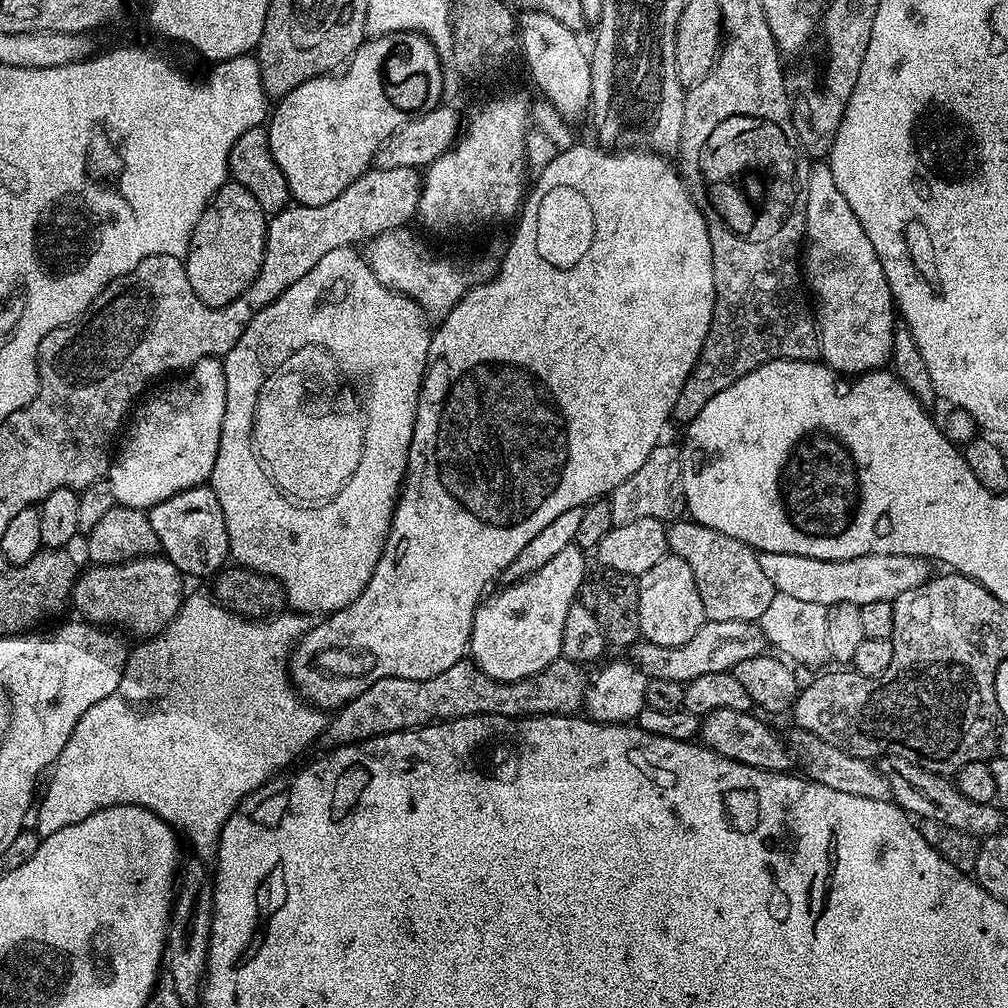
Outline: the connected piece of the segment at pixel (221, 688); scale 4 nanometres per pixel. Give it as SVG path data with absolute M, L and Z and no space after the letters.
M189 591L185 595L184 603L180 605L180 612L163 628L158 635L145 639L137 648L131 649L128 664L124 667L122 680L114 689L114 694L102 698L102 702L94 702L82 718L78 718L78 726L74 726L74 734L66 738L66 746L62 746L62 754L58 754L56 763L50 769L52 777L48 780L48 789L44 797L39 797L38 807L34 812L36 825L34 831L43 838L66 826L74 826L82 822L82 818L90 818L103 808L110 806L142 806L154 814L158 814L173 828L188 835L190 843L196 847L195 855L205 862L215 861L218 854L218 842L222 834L222 826L230 818L230 814L239 808L240 803L252 792L263 788L273 779L275 772L280 772L291 760L296 760L316 739L323 737L328 731L329 713L325 709L317 708L315 704L308 703L292 685L292 675L288 672L288 661L292 658L292 651L296 643L307 634L310 621L296 612L285 610L278 616L265 621L253 620L235 616L231 607L217 602L211 595L203 596L200 592Z

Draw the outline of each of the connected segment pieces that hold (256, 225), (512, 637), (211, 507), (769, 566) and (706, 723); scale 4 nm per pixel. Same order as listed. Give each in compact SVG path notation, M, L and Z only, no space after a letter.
M225 182L204 208L203 214L199 216L188 243L187 254L184 257L187 278L197 298L211 308L225 308L230 302L238 299L248 289L250 282L254 282L254 278L262 266L267 237L266 213L258 206L254 194L250 194L250 190L246 190L246 186Z
M573 543L554 554L542 570L534 570L534 574L523 580L509 583L501 592L493 591L474 614L472 663L490 678L509 684L537 676L550 662L561 659L562 626L566 626L566 614L570 614L570 606L577 603L580 587L586 582L584 556L585 549Z
M201 486L182 490L166 502L158 502L147 509L150 526L154 526L154 534L158 534L160 552L185 577L215 577L229 563L228 531L226 518L222 514L222 506L210 486Z
M762 552L758 555L758 566L762 566L777 592L799 601L824 605L893 601L898 594L906 594L906 590L914 590L914 586L922 586L930 578L929 561L923 556L906 554L870 554L853 560L823 560L806 558L802 554Z
M723 708L703 717L699 739L705 748L739 764L767 772L788 772L794 764L794 753L783 735L779 736L759 715Z

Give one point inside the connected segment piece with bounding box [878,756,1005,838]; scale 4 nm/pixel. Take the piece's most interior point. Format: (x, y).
(920, 792)

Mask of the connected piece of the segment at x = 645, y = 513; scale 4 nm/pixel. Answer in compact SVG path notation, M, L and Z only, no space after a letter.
M661 442L650 458L646 458L646 462L642 462L642 466L638 466L638 470L634 470L634 474L630 474L630 478L626 478L626 482L622 482L622 486L615 488L607 497L613 525L629 524L638 518L675 521L685 511L684 487L680 481L681 459L682 452L677 445L675 448L668 442Z

